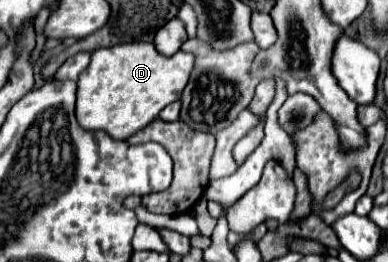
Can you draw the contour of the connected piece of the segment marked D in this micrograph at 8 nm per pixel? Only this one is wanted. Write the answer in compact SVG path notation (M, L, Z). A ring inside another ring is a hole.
M131 42L95 50L89 68L83 70L77 80L75 116L79 126L83 130L103 130L113 140L125 140L153 122L167 104L179 100L193 60L191 54L181 50L165 58L151 42Z

